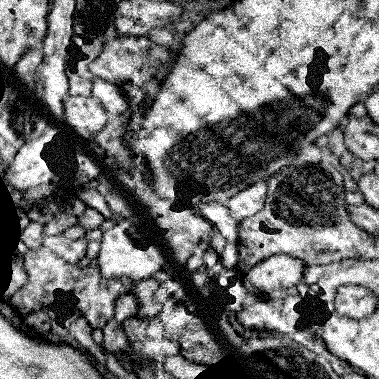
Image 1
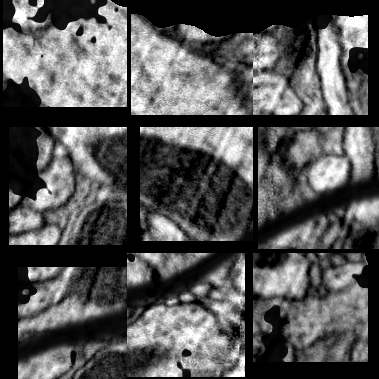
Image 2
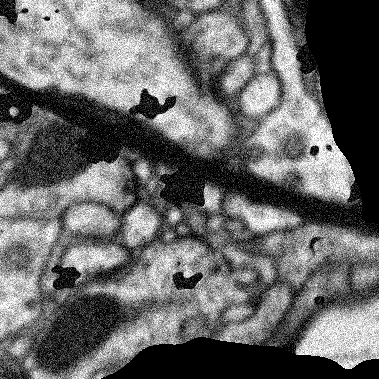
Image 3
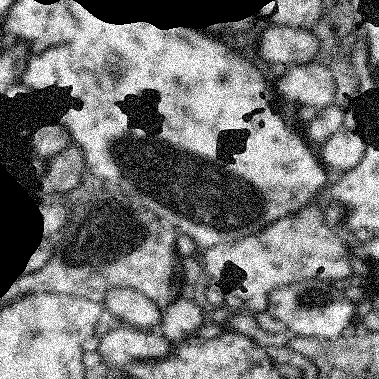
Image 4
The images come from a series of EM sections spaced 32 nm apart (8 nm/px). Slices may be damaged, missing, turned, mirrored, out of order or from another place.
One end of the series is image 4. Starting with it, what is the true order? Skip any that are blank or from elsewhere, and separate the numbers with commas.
4, 3, 2, 1

